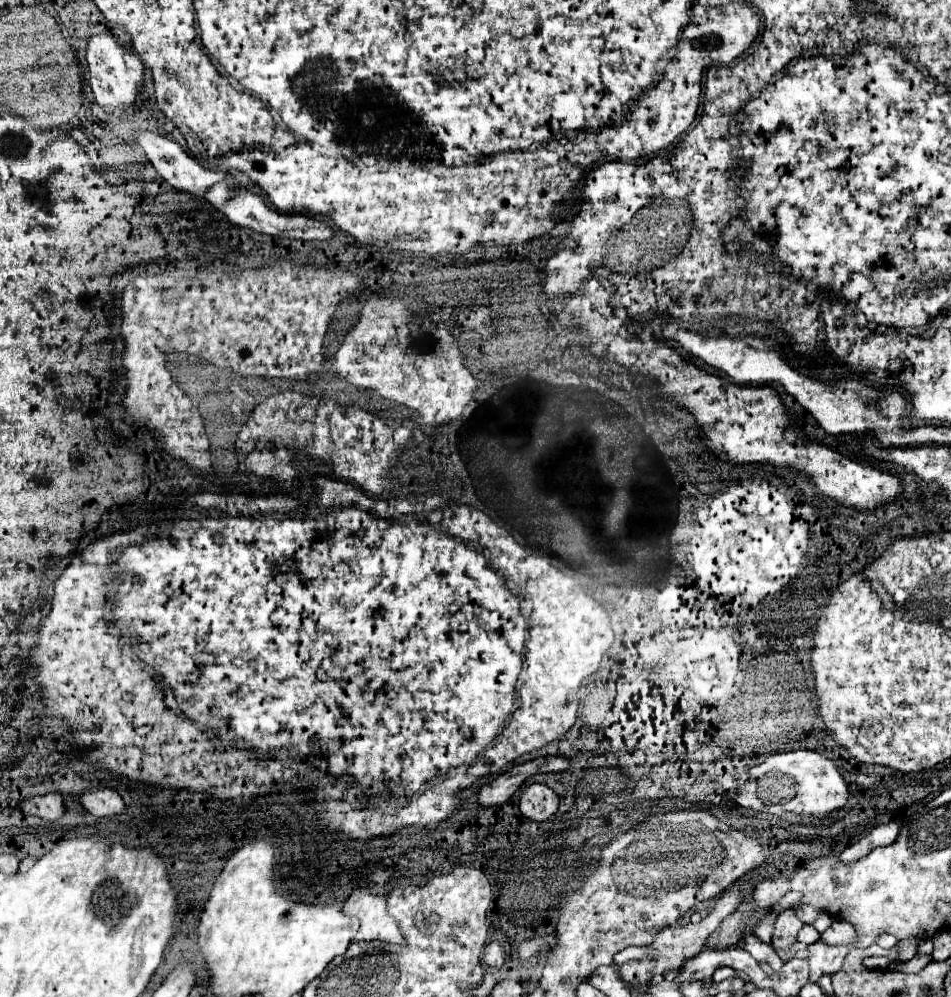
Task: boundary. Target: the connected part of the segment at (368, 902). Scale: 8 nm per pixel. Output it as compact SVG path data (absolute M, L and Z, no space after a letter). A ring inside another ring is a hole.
M357 887L345 901L345 913L357 915L361 921L355 941L385 941L385 943L403 943L403 935L391 919L383 895L371 893L367 887Z

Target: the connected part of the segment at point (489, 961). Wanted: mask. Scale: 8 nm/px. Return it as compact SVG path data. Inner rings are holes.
M489 943L483 951L483 963L489 967L501 967L505 961L505 953L499 943Z

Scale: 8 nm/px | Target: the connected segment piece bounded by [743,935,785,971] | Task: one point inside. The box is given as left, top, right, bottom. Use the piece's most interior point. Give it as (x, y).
(757, 949)

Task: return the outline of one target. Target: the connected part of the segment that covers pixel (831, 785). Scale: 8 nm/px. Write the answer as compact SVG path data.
M797 749L773 753L761 765L753 767L745 787L735 793L735 803L751 811L765 811L773 815L797 813L807 817L827 817L847 803L847 795L847 785L833 761L817 751Z

